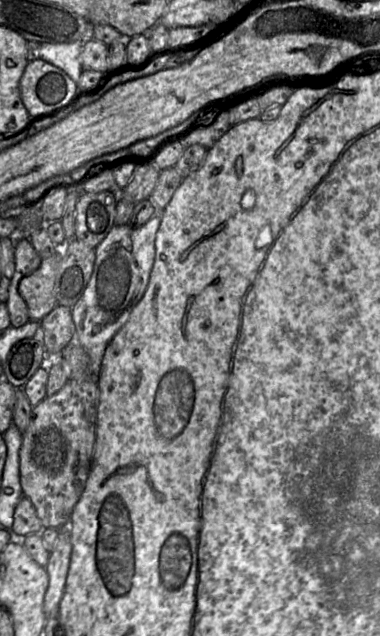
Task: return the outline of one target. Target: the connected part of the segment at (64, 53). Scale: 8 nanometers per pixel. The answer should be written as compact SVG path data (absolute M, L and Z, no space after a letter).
M83 41L40 43L39 58L63 70L75 83L83 71L80 63Z

